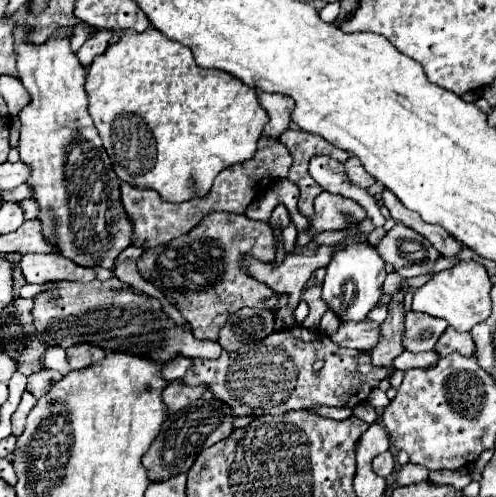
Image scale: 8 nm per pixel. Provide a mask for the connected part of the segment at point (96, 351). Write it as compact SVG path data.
M75 344L73 348L67 348L67 362L71 368L93 366L103 356L105 356L105 350L93 346L93 344Z

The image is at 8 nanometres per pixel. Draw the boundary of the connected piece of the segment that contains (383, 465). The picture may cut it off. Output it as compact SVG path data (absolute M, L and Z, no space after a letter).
M381 452L381 454L377 454L373 458L373 470L375 470L375 474L385 478L385 476L389 476L393 472L393 468L395 468L395 458L393 458L391 452Z

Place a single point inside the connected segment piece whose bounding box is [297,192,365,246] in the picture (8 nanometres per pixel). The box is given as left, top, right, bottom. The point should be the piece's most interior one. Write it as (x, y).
(332, 212)

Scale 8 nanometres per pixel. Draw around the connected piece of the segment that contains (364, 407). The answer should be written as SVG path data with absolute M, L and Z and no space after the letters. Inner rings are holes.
M367 402L357 404L357 406L353 408L353 414L355 414L357 418L361 418L363 422L367 422L367 424L371 424L371 422L375 422L375 420L377 420L377 414L375 414L373 406L369 406Z

